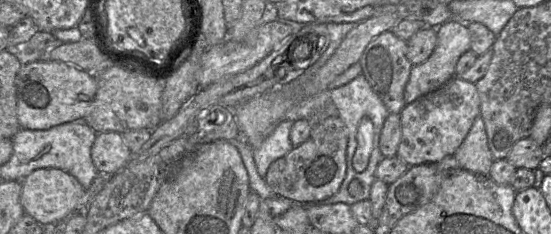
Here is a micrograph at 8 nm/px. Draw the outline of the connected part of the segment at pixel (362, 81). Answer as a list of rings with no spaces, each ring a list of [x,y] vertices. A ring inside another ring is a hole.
[[[362,73],[348,84],[331,90],[330,97],[338,111],[338,116],[348,130],[347,173],[339,191],[335,195],[313,204],[344,203],[351,206],[358,201],[369,199],[371,185],[376,180],[376,168],[384,158],[379,148],[379,137],[383,124],[390,113]],[[354,180],[360,182],[361,193],[352,196],[349,193],[349,185]]]

